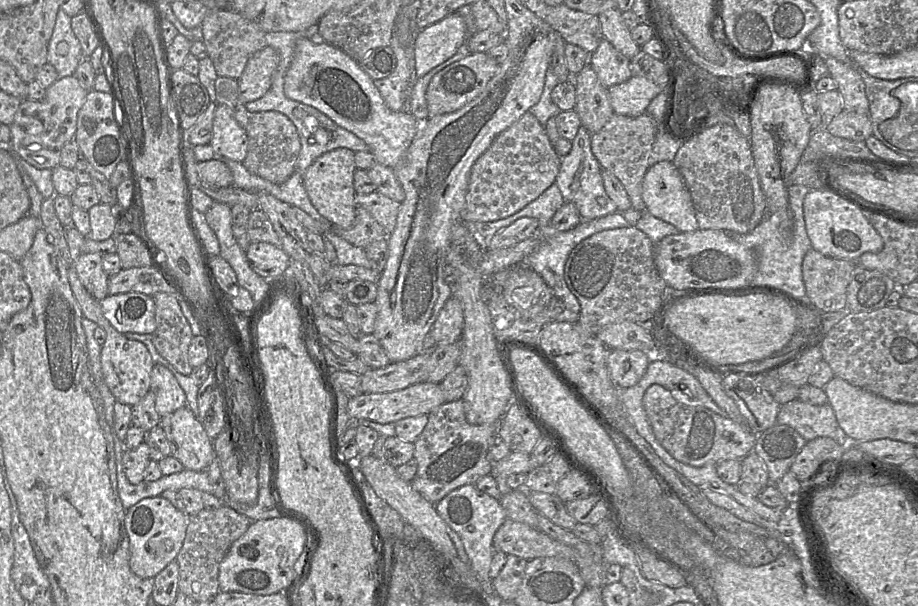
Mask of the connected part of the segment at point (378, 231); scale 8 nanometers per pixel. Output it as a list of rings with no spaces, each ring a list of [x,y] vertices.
[[[357,206],[355,221],[351,228],[343,229],[330,225],[330,229],[350,244],[366,248],[370,243],[386,237],[383,227],[373,218],[368,210]]]

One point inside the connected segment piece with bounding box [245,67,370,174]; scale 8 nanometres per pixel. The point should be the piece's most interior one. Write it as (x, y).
(318, 134)

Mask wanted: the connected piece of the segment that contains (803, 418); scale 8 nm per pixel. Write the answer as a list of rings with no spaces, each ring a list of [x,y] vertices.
[[[794,399],[780,407],[776,423],[793,428],[806,442],[818,437],[829,437],[843,445],[849,438],[839,426],[829,403],[812,405]]]

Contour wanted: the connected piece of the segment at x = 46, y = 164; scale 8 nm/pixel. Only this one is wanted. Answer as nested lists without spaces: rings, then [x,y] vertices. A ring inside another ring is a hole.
[[[76,77],[57,79],[45,89],[45,96],[39,101],[23,100],[9,125],[10,149],[31,166],[38,169],[53,169],[60,164],[62,148],[74,139],[78,112],[83,106],[88,91]]]

